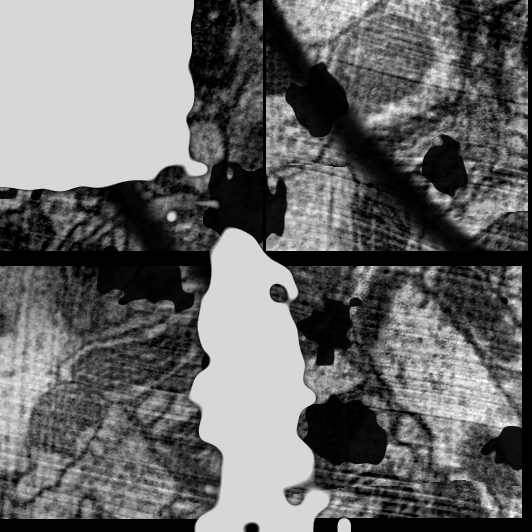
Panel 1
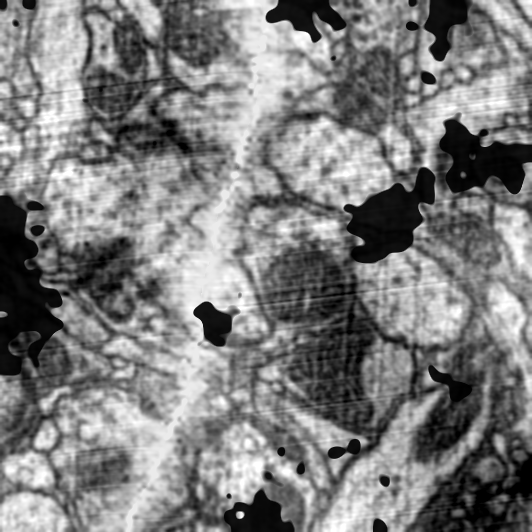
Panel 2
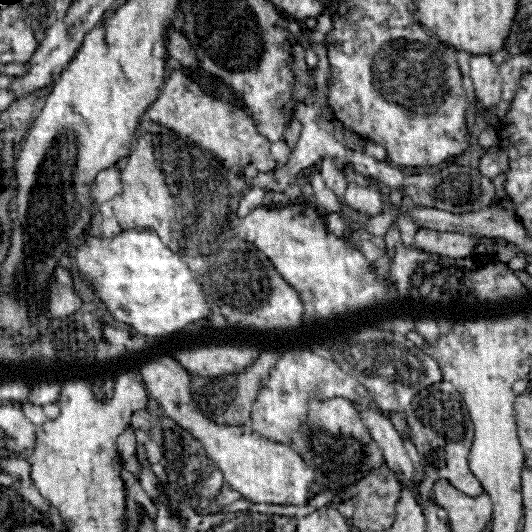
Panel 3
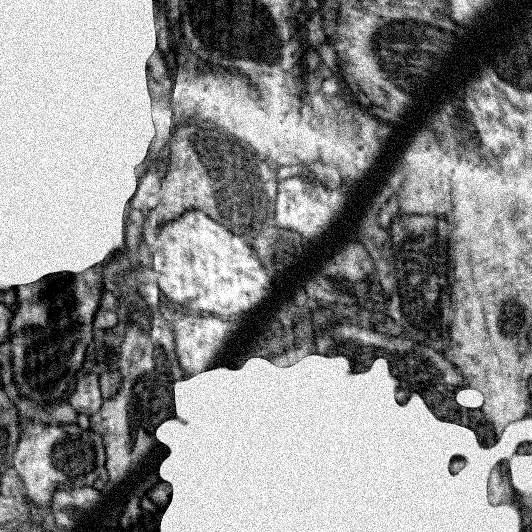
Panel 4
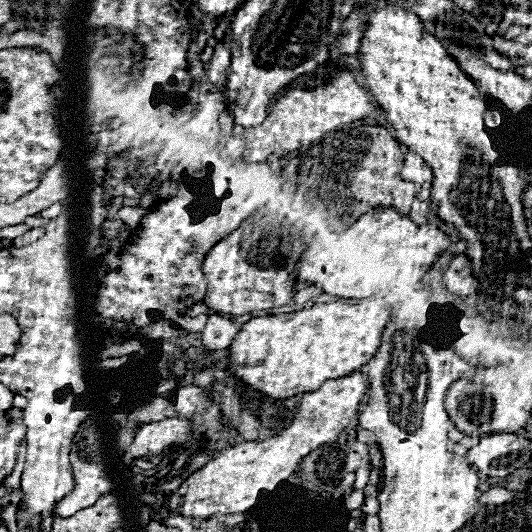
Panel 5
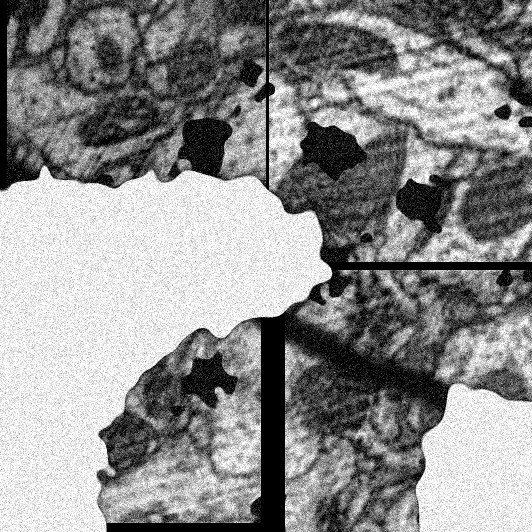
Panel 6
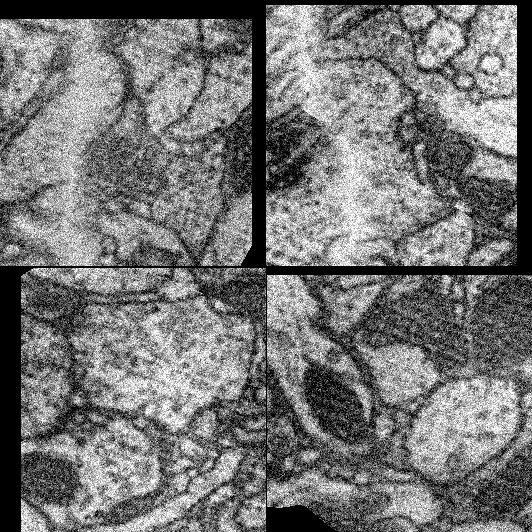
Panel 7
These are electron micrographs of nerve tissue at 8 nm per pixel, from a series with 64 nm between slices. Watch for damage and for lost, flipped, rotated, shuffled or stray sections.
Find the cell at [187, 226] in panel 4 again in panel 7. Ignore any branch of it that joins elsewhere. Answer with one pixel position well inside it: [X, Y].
[464, 423]

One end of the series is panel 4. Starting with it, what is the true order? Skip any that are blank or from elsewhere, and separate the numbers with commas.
4, 1, 5, 3, 6, 2, 7

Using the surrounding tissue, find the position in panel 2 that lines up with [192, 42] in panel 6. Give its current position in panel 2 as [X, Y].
[496, 245]

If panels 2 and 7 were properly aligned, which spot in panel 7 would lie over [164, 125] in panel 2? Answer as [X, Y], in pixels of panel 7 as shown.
[442, 220]

